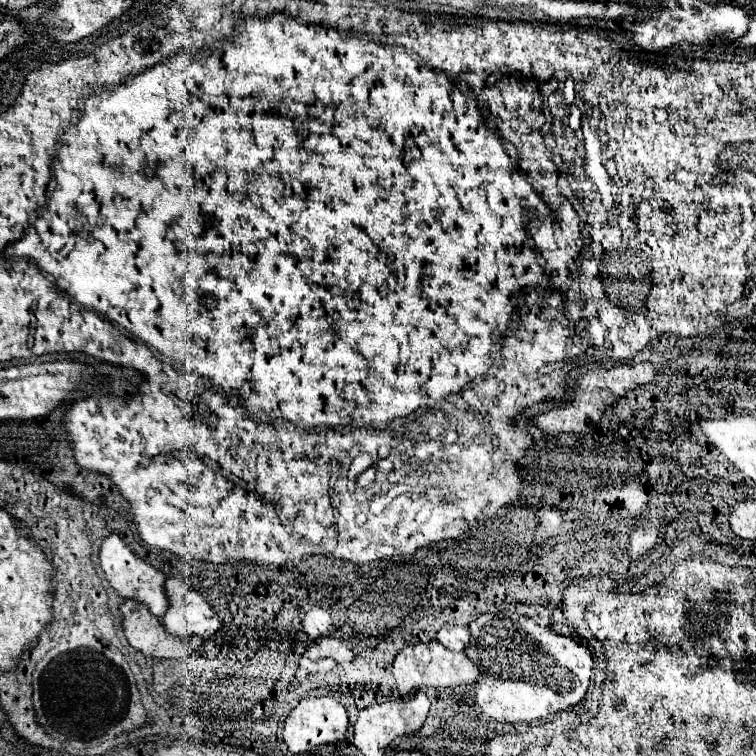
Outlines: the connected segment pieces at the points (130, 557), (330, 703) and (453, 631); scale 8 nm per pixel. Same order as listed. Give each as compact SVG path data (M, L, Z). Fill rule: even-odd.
M112 533L104 539L102 549L100 549L100 567L106 575L106 579L110 581L110 585L118 591L120 597L124 599L136 599L148 605L148 609L156 615L162 617L164 611L168 611L168 595L166 595L166 575L152 567L150 563L146 563L144 559L140 559L122 539L120 533Z
M308 697L308 699L302 699L286 717L284 741L292 753L304 753L318 745L342 741L346 729L348 729L348 715L338 701L334 701L332 697Z
M446 625L438 631L438 641L450 651L464 651L470 641L470 631L468 631L468 627Z

